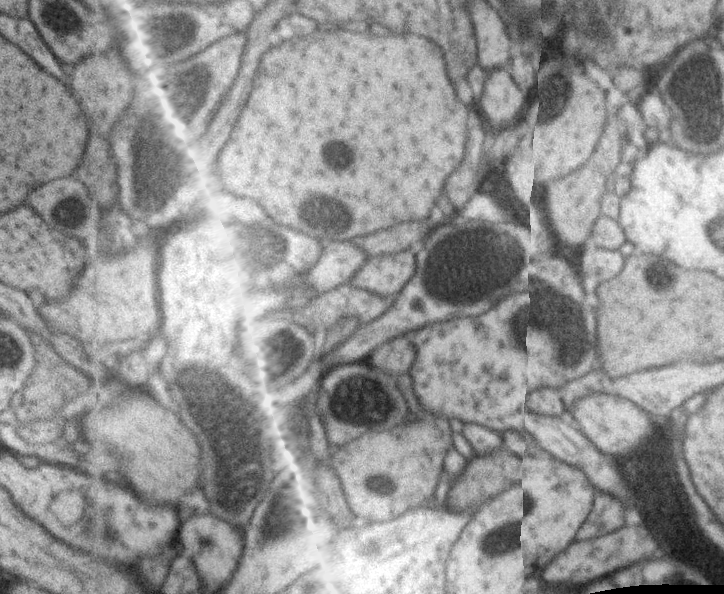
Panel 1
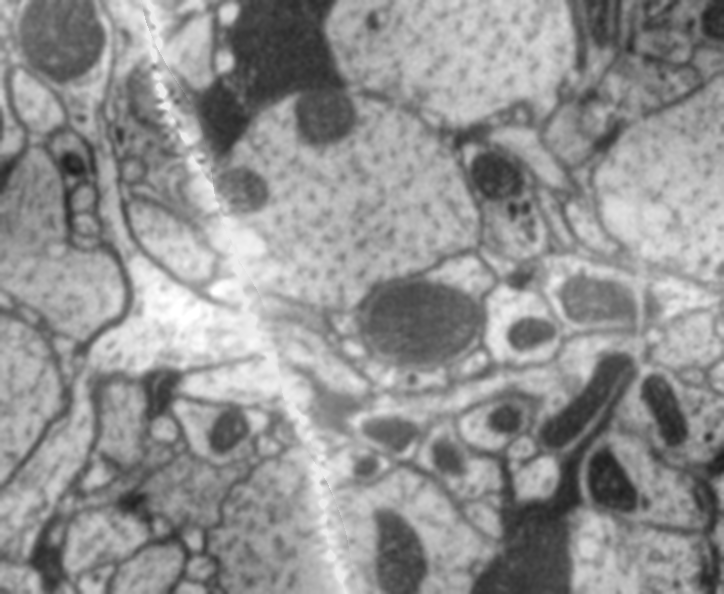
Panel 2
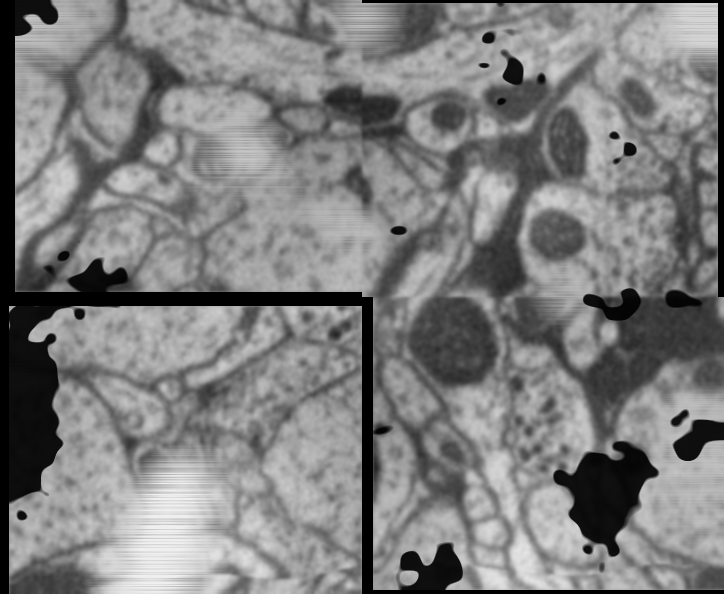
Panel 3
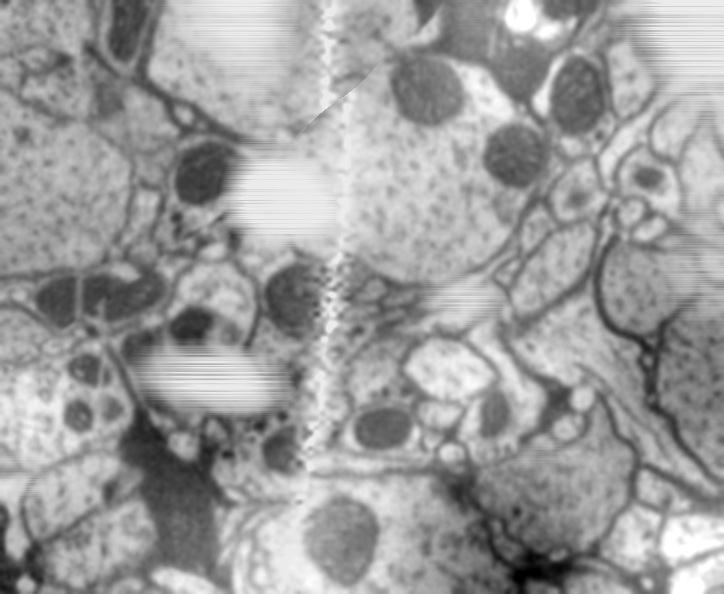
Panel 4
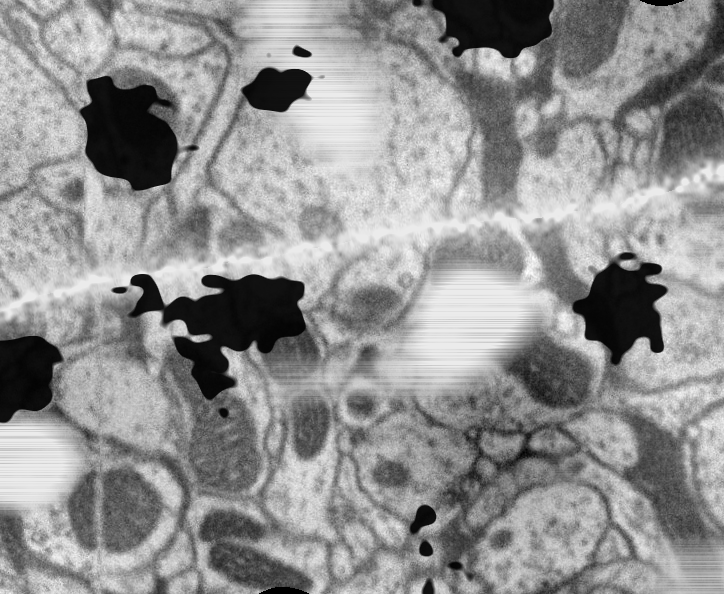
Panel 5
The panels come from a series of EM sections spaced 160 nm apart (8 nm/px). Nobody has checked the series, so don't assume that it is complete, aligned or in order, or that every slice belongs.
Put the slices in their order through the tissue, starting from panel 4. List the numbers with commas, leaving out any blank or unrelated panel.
4, 2, 3, 5, 1

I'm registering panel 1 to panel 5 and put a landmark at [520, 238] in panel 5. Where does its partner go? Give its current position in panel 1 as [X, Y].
[509, 247]

